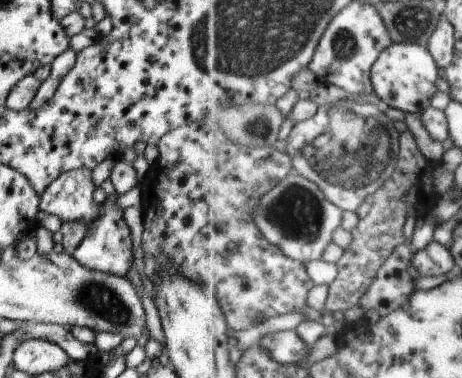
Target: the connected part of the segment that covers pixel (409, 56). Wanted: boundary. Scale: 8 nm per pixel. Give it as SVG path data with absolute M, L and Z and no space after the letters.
M418 42L394 43L383 53L373 69L373 84L382 105L401 109L406 114L422 116L432 107L436 92L444 89L440 68L430 48Z

